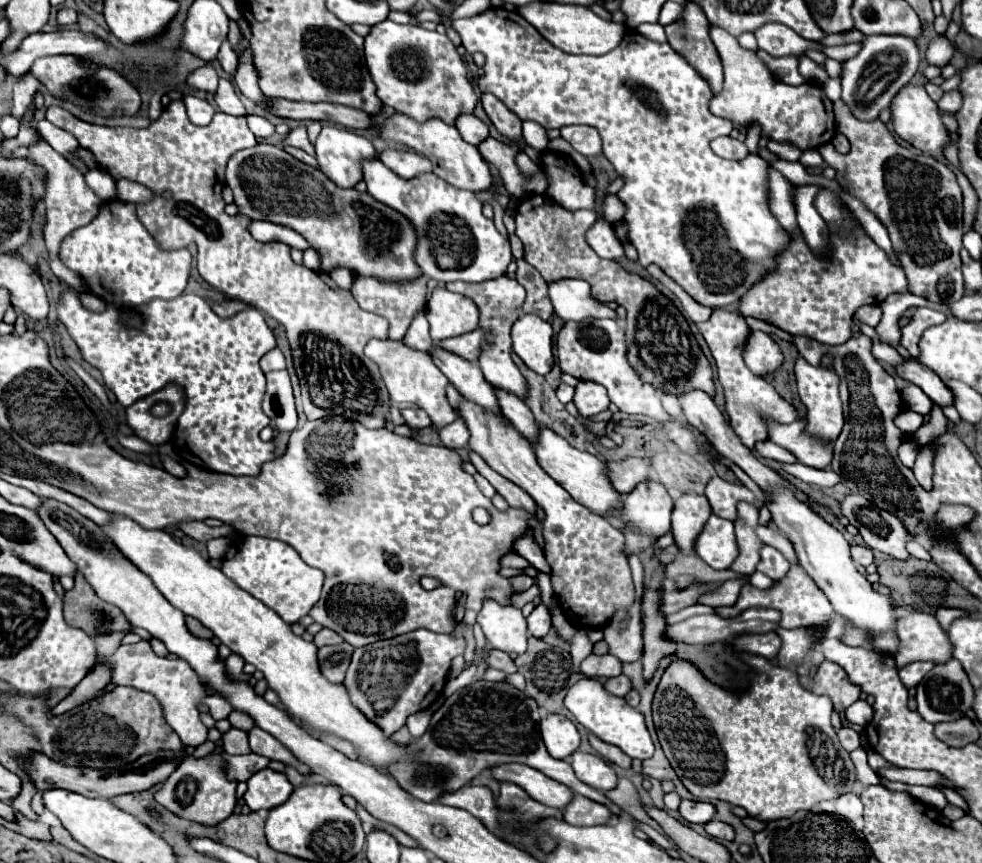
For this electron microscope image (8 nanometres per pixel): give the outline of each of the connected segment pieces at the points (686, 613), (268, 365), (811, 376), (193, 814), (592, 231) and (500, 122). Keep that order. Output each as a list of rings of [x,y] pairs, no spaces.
[[[690,605],[690,607],[686,607],[686,609],[678,611],[678,613],[666,615],[666,623],[672,625],[672,623],[676,623],[676,621],[682,621],[682,619],[688,619],[688,617],[700,615],[700,613],[714,613],[714,609],[712,609],[712,607],[706,607],[706,605]]]
[[[274,349],[270,353],[266,353],[260,361],[262,365],[262,371],[268,373],[268,371],[276,371],[276,369],[284,369],[284,355],[280,349]]]
[[[824,355],[822,357],[822,367],[810,367],[800,357],[795,363],[794,371],[800,399],[808,409],[808,413],[806,413],[808,433],[818,435],[822,439],[832,439],[834,441],[842,431],[844,417],[842,417],[842,403],[840,403],[840,397],[838,397],[838,375],[834,375],[834,371],[828,367],[830,363],[832,363],[832,357]]]
[[[192,755],[186,757],[176,771],[166,779],[166,783],[156,791],[156,801],[166,807],[170,813],[188,819],[200,825],[216,825],[228,819],[236,807],[236,783],[226,779],[226,773],[220,769],[222,759],[220,755],[210,755],[204,759],[194,759]]]
[[[598,217],[598,221],[588,229],[588,245],[604,259],[618,259],[624,255],[612,227],[608,223],[602,223],[602,217]]]
[[[484,93],[480,101],[482,101],[486,115],[490,117],[494,127],[502,135],[506,135],[508,139],[514,139],[514,141],[518,141],[522,137],[522,121],[498,97],[494,97],[492,93]]]

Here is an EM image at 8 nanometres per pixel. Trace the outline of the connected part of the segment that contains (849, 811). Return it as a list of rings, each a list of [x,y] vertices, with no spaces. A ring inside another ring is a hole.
[[[846,793],[842,795],[838,801],[836,801],[836,809],[838,809],[838,815],[844,817],[846,821],[852,821],[856,817],[860,817],[860,811],[862,811],[862,803],[856,795],[852,793]]]

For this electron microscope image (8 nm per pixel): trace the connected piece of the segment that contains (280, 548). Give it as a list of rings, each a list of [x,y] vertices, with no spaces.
[[[236,537],[222,559],[222,571],[238,587],[260,599],[266,607],[274,609],[286,623],[298,623],[300,617],[308,615],[310,607],[322,591],[322,571],[302,563],[300,555],[288,543],[266,539],[266,537]]]

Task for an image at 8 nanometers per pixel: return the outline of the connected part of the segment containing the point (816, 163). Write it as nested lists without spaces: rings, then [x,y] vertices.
[[[808,149],[804,151],[799,159],[799,162],[807,167],[823,167],[825,165],[818,149]]]

